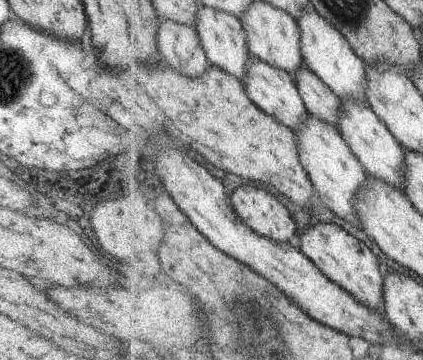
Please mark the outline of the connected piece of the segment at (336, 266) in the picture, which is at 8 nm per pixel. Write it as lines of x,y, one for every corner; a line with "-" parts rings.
312,222
299,236
300,249
309,257
321,270
337,284
345,287
354,298
357,297
372,309
379,309
385,312
386,302
384,294
384,272
377,256
363,244
333,223

